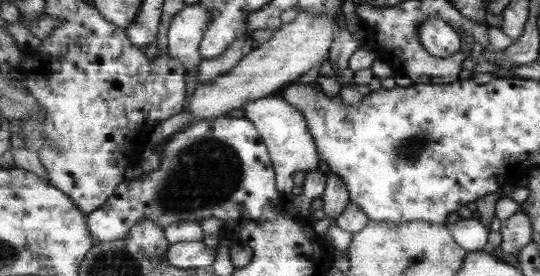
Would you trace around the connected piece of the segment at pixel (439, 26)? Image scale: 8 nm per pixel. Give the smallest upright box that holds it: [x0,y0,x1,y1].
[417,19,459,59]

